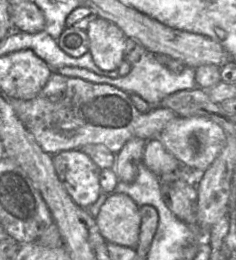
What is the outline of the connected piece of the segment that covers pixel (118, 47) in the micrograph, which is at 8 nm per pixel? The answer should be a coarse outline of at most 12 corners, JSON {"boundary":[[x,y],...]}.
{"boundary":[[96,18],[86,29],[89,52],[106,71],[124,60],[126,35]]}

